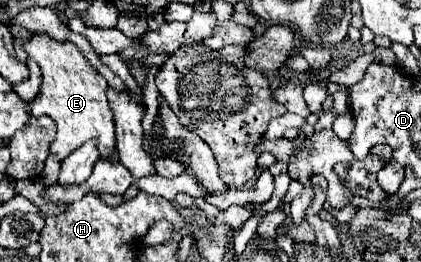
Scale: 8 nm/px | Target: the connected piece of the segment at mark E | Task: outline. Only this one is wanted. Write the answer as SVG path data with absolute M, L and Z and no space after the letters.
M34 34L32 40L28 40L24 44L24 50L28 52L30 58L34 58L42 70L42 94L40 98L36 98L32 102L32 116L40 118L40 116L50 116L54 122L56 122L56 138L54 142L50 144L50 154L58 158L58 162L66 160L66 156L70 152L74 152L76 148L80 148L84 142L88 140L96 140L96 148L98 148L98 154L100 154L100 160L110 160L114 150L116 150L116 134L114 134L114 114L108 106L108 98L106 98L106 80L104 76L88 64L86 58L82 58L82 52L78 52L78 48L70 42L58 42L50 36L44 36L44 34Z

